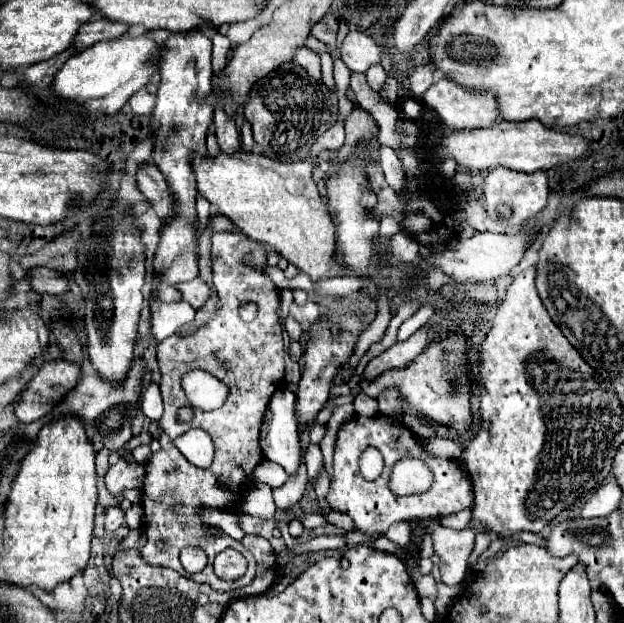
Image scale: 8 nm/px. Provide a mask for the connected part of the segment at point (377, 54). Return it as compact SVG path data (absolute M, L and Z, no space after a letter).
M350 30L341 45L341 60L353 72L367 72L367 68L381 64L381 46L369 34Z

